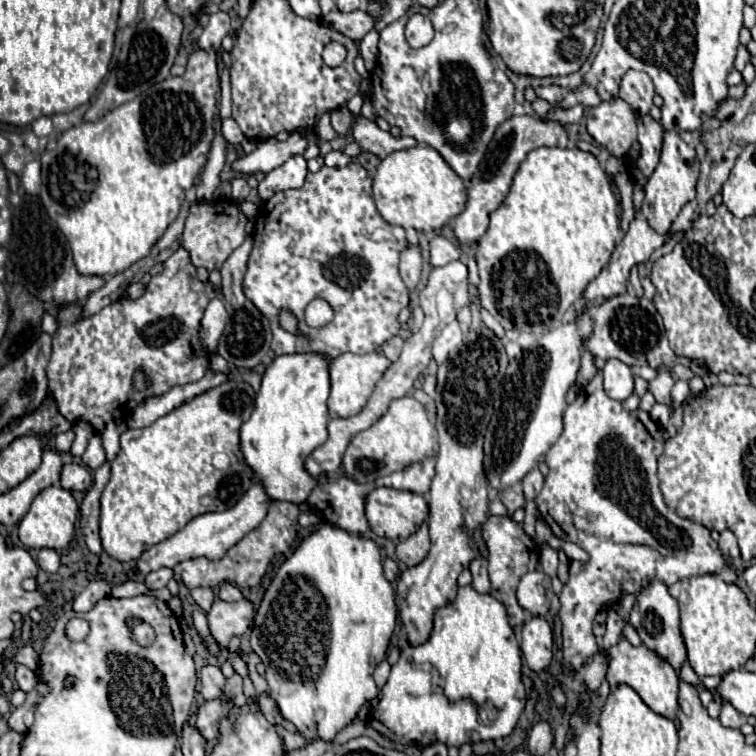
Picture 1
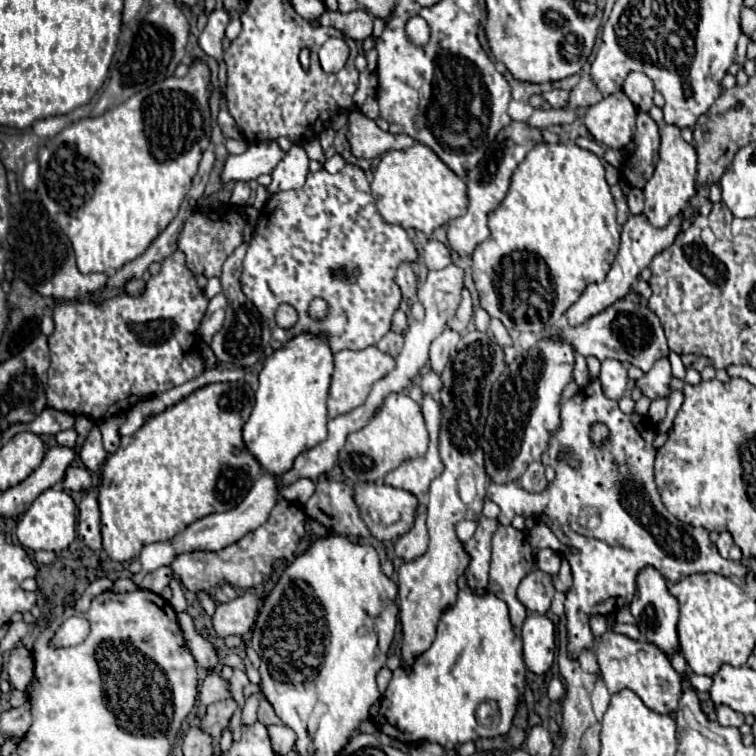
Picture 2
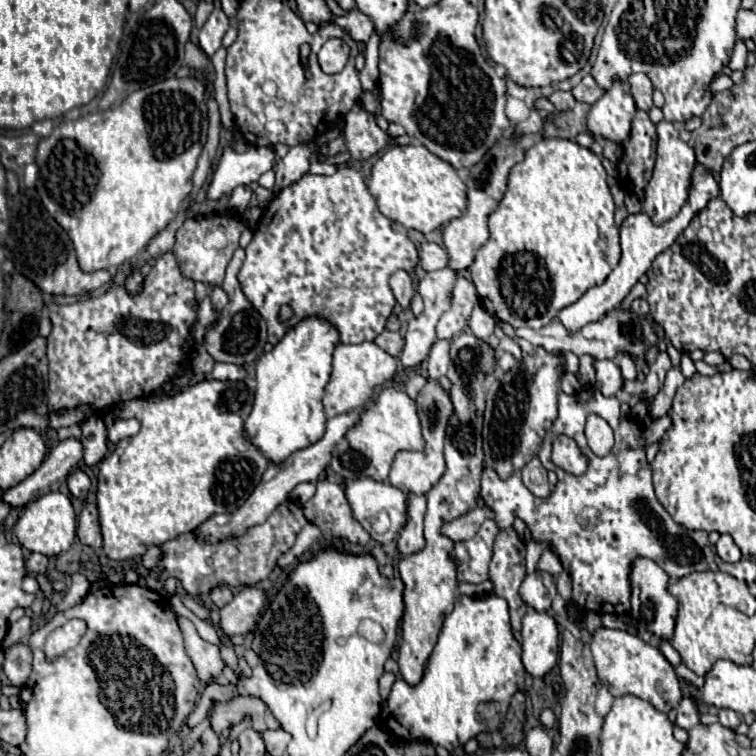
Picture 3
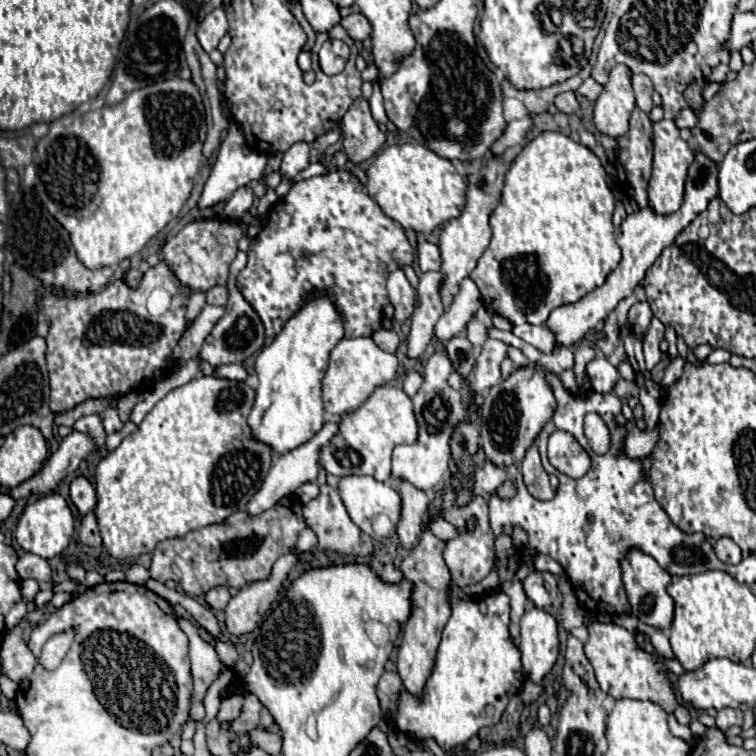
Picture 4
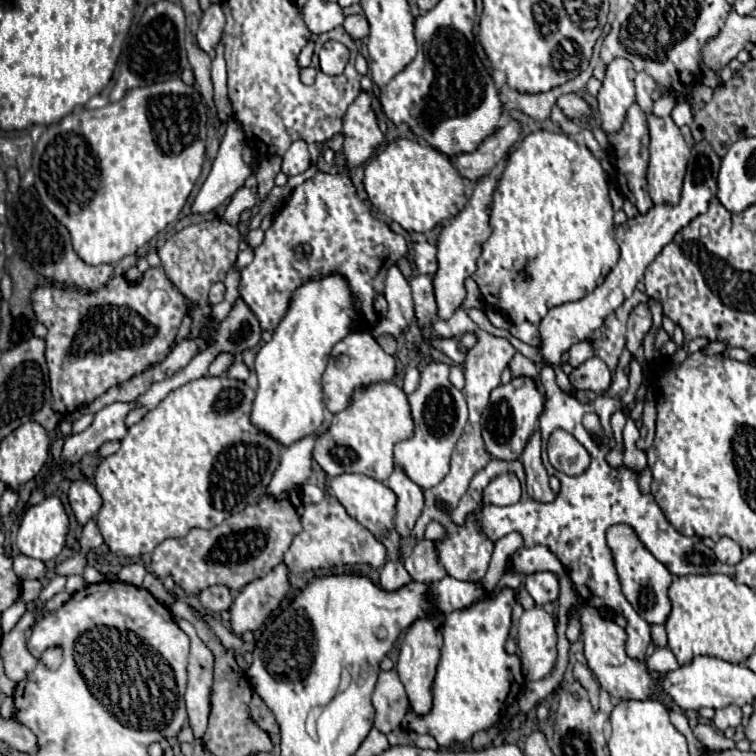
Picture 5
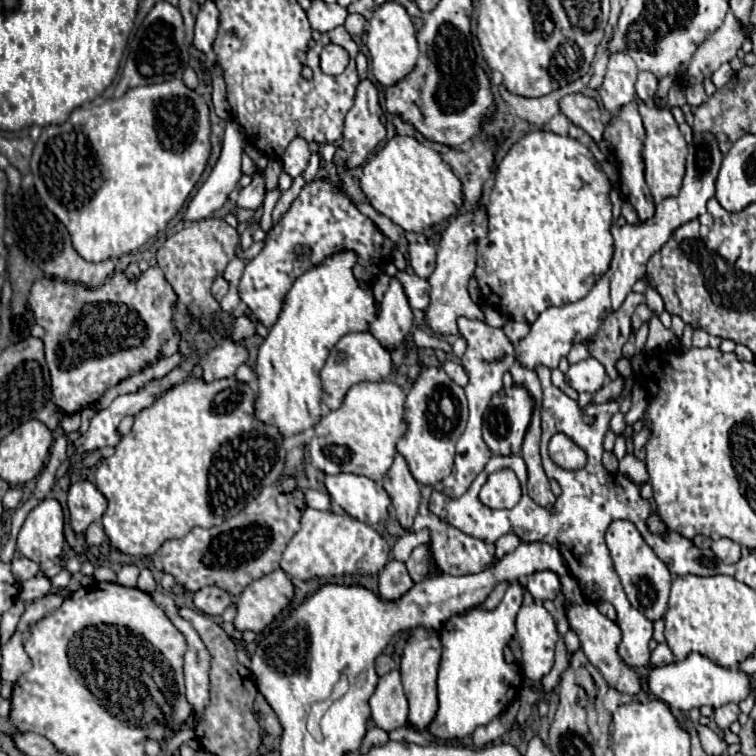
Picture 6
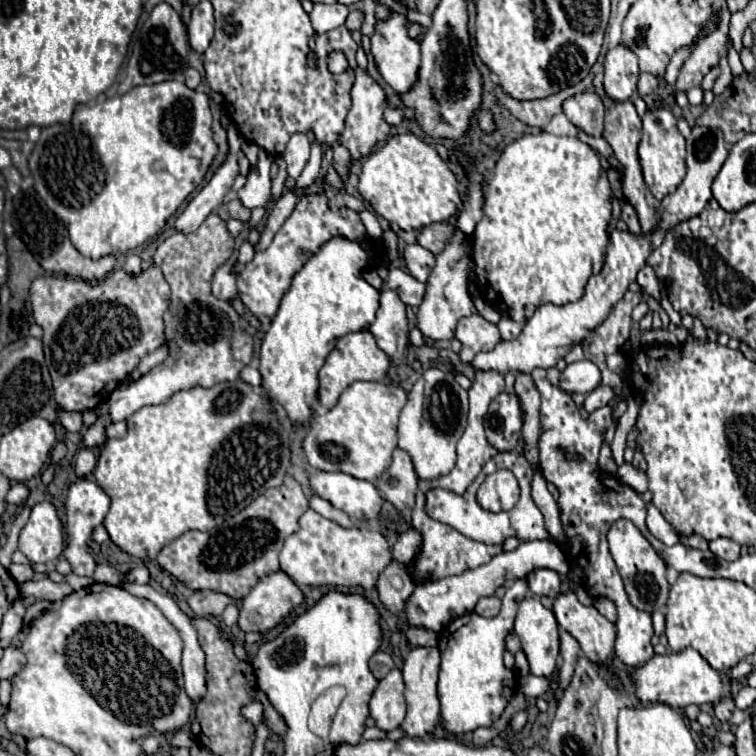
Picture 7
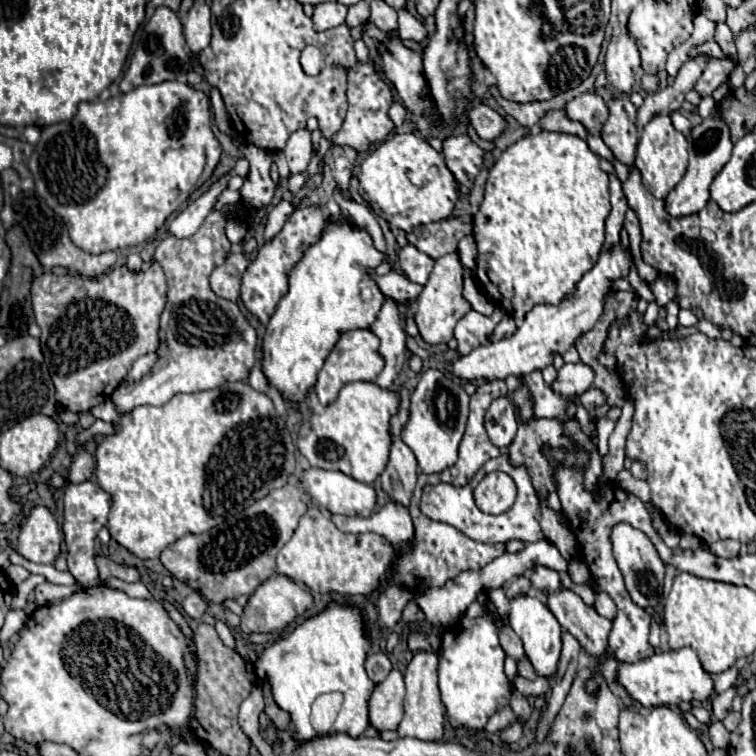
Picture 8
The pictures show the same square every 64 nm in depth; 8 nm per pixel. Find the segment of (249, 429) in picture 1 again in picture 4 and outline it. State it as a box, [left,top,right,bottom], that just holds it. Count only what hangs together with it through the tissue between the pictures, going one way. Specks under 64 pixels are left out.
[248,290,344,504]

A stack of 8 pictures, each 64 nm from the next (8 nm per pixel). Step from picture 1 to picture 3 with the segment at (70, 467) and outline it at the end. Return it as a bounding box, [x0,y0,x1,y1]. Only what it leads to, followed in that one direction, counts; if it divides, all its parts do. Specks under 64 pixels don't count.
[68,470,90,502]

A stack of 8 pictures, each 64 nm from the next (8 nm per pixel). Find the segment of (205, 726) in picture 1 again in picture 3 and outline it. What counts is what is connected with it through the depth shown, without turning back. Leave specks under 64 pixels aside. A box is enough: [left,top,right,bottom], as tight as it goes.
[212,696,280,736]

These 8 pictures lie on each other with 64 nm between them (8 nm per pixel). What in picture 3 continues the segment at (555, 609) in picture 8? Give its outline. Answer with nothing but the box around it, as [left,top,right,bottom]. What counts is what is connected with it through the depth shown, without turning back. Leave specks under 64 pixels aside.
[590,628,682,712]

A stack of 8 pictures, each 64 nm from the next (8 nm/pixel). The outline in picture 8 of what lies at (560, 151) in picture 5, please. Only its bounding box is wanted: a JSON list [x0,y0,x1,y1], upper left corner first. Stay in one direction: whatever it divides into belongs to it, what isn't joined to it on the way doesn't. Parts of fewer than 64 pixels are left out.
[474,130,610,320]

